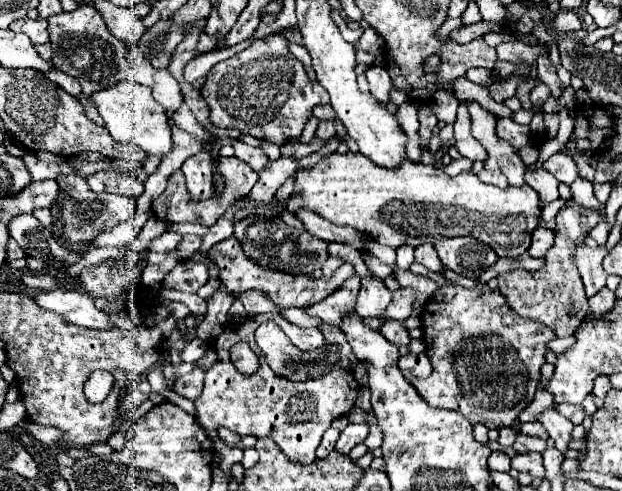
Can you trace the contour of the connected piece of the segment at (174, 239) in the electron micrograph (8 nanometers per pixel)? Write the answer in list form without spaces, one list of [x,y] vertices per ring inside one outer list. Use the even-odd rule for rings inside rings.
[[[166,231],[166,233],[162,233],[160,237],[156,237],[150,245],[148,245],[148,249],[150,251],[156,251],[156,253],[168,253],[168,251],[172,251],[172,249],[176,249],[176,245],[178,245],[178,241],[182,239],[182,233],[176,233],[176,231]]]

